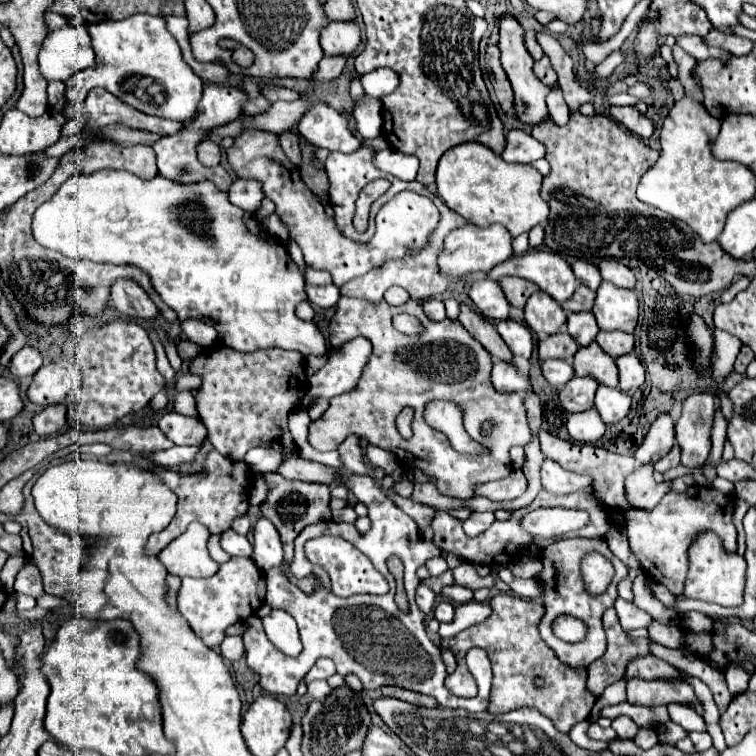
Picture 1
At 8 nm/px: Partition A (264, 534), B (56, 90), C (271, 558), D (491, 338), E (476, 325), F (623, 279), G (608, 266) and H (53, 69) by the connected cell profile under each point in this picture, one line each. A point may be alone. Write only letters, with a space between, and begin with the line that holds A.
A C
B
D E
F G
H

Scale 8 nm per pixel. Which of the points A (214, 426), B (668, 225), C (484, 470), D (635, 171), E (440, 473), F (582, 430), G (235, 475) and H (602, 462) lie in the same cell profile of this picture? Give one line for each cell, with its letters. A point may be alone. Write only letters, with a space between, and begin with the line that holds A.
A
B D
C E
F
G
H

